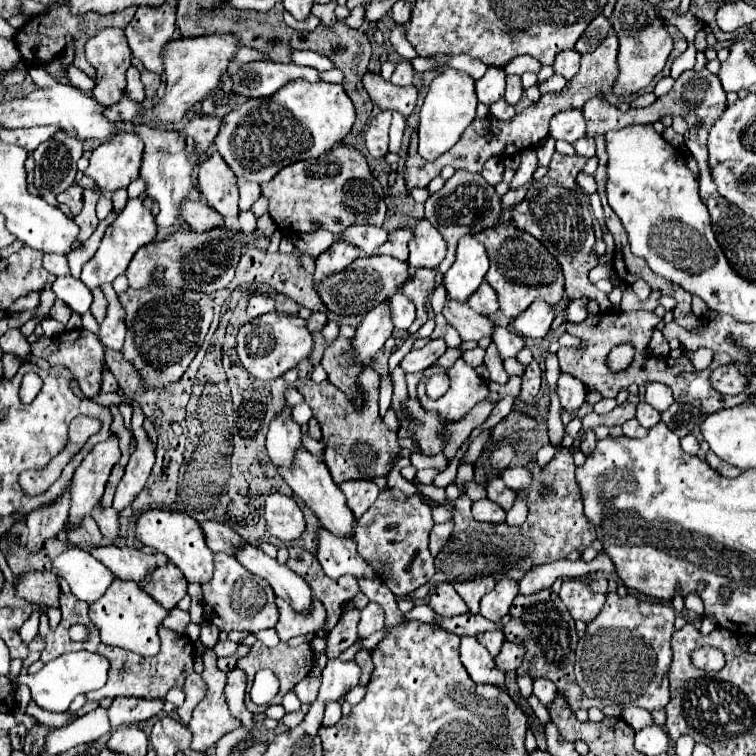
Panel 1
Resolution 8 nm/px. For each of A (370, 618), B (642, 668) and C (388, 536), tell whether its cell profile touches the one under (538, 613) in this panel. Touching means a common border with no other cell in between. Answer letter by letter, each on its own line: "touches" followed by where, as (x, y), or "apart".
A: apart
B: touches (574, 674)
C: apart

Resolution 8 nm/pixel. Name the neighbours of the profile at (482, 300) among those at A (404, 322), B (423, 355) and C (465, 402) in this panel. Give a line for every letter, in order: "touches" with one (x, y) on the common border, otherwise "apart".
A: apart
B: apart
C: apart

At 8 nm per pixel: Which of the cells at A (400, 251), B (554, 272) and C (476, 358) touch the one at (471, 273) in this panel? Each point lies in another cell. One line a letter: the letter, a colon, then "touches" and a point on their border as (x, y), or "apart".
A: apart
B: touches (486, 252)
C: apart

